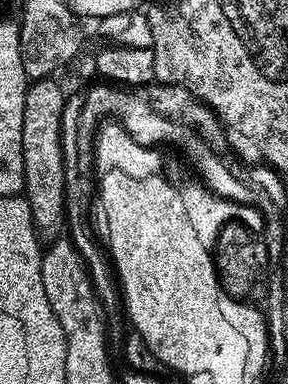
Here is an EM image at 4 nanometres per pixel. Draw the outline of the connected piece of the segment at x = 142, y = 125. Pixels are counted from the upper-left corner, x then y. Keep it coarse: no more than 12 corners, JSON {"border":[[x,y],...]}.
{"border":[[117,84],[91,85],[78,120],[82,176],[96,180],[103,123],[184,155],[211,195],[259,210],[235,167],[192,128],[150,114]]}

